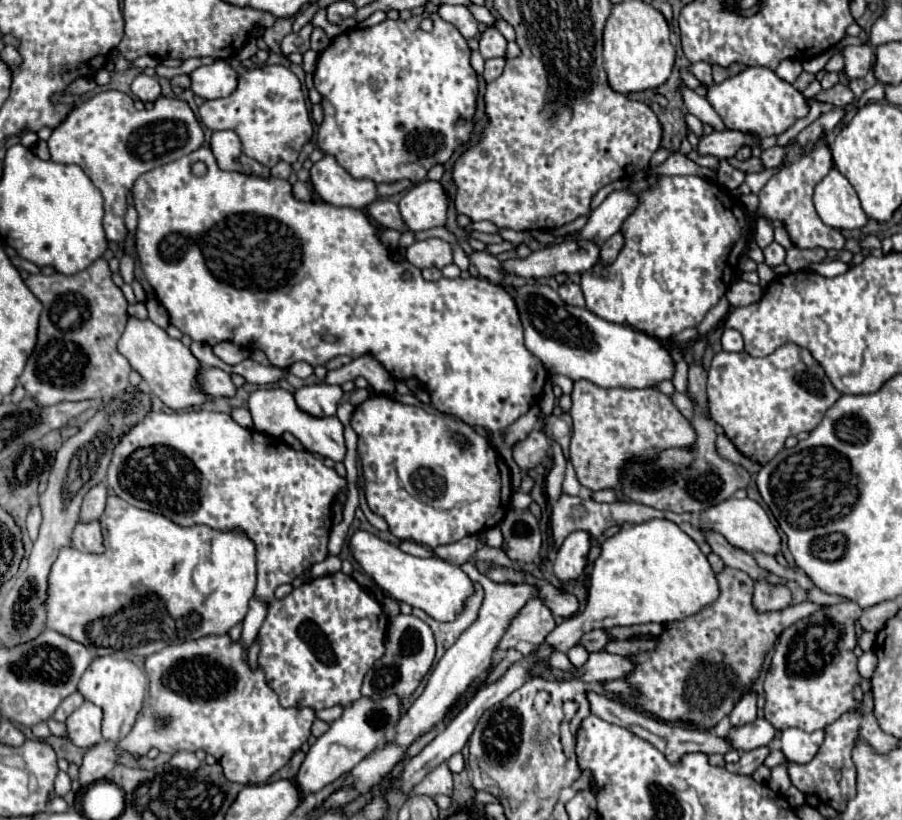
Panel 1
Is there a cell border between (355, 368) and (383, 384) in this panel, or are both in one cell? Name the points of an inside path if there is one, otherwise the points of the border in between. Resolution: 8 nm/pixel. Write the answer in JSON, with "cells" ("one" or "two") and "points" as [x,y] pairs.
{"cells":"one","points":[[369,373]]}

